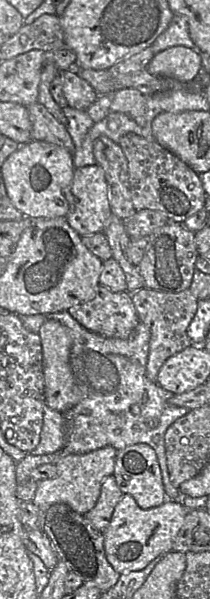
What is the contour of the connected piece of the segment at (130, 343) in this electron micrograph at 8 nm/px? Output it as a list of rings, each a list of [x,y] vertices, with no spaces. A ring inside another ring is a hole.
[[[68,311],[41,315],[46,315],[47,320],[59,321],[71,331],[73,343],[69,356],[70,372],[76,385],[82,391],[82,400],[62,414],[65,420],[65,440],[67,443],[54,453],[44,455],[27,454],[22,460],[17,462],[17,484],[30,478],[30,473],[34,468],[48,463],[56,465],[60,458],[68,454],[84,454],[106,446],[121,450],[135,444],[148,444],[156,451],[168,499],[180,502],[183,496],[181,496],[179,489],[170,482],[164,437],[168,427],[192,409],[170,405],[169,399],[174,394],[147,379],[146,366],[150,343],[149,328],[144,323],[139,322],[133,333],[126,339],[106,338],[82,327]]]

